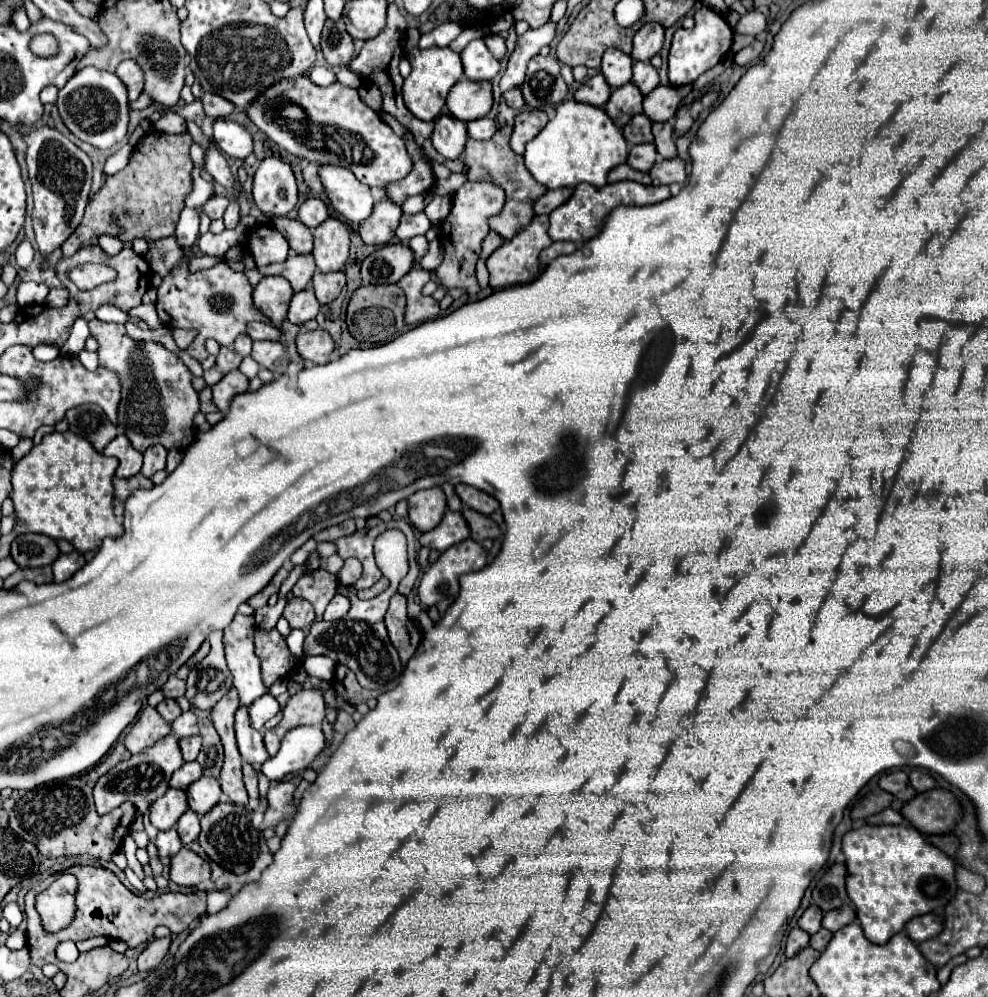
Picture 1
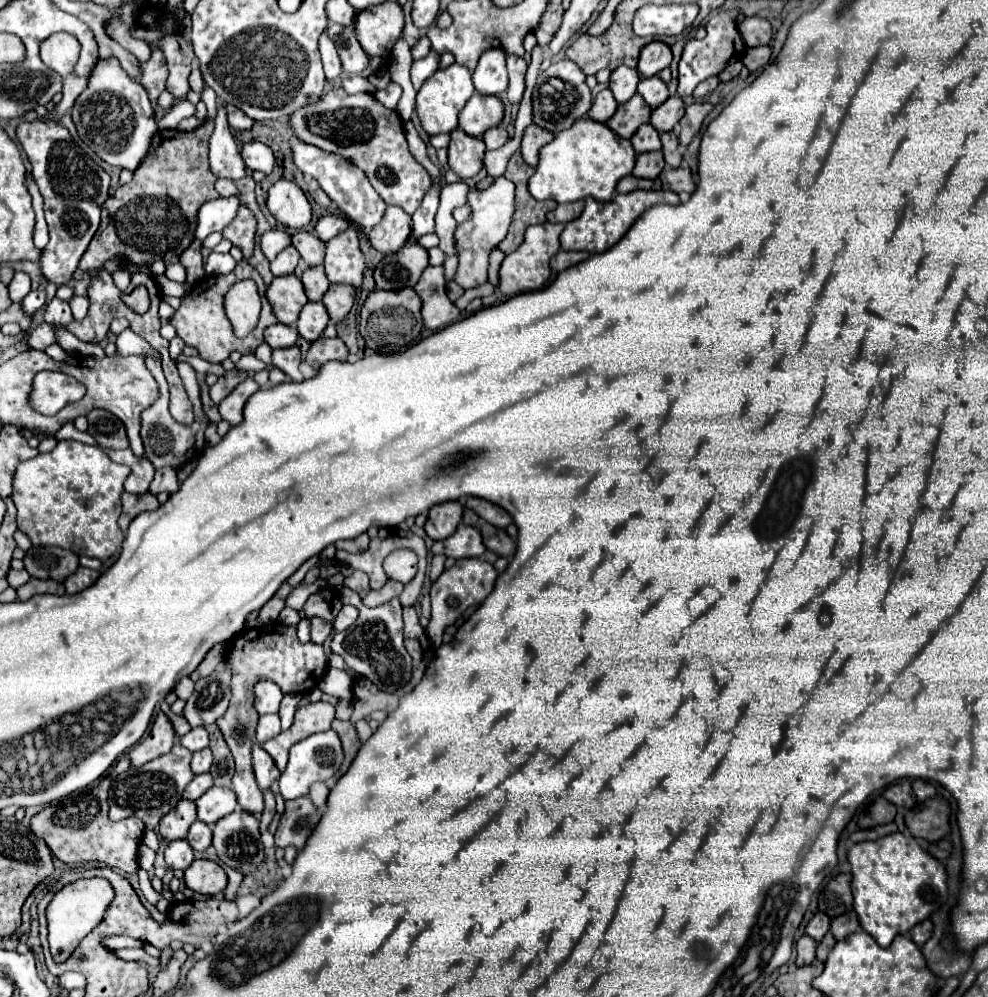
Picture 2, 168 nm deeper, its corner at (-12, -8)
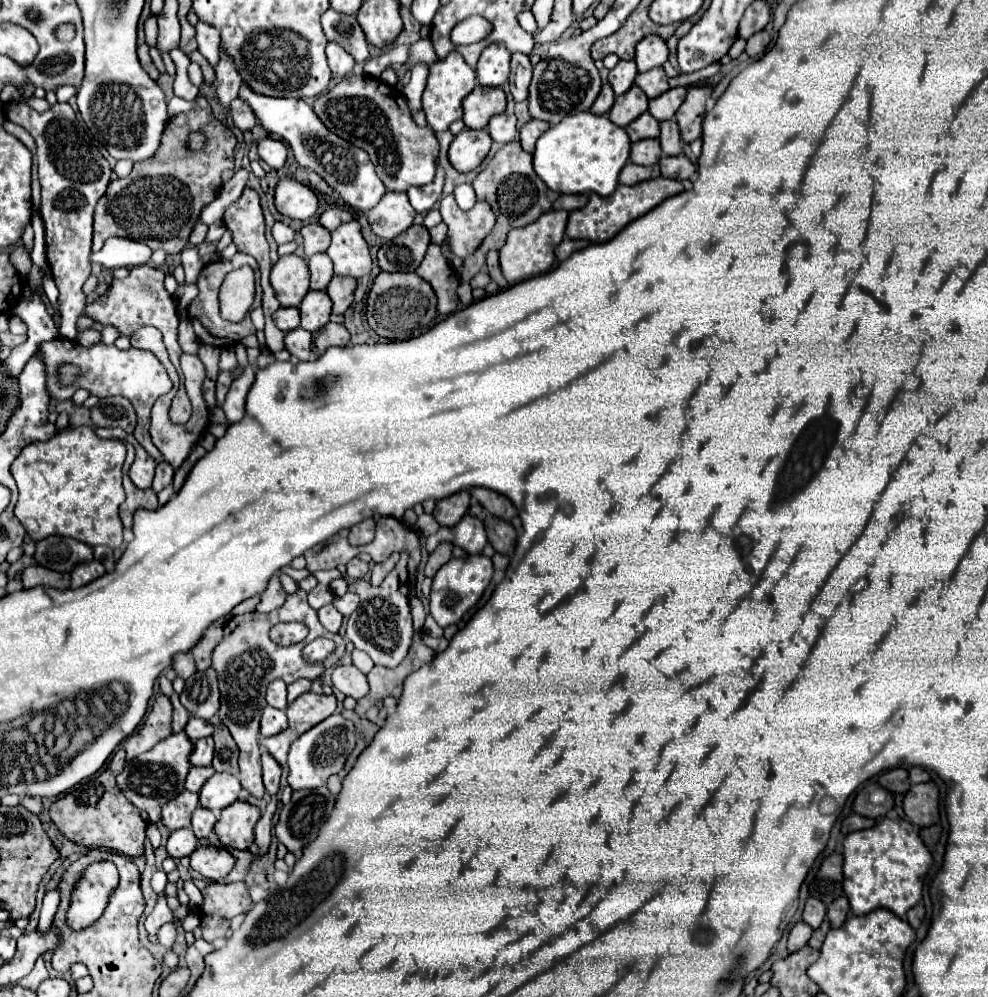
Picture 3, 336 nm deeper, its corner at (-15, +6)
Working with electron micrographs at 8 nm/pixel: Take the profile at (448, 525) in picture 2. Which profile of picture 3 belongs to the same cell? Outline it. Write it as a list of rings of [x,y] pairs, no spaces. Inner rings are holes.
[[[461,490],[439,500],[433,516],[441,526],[455,526],[463,518],[467,508],[469,508],[469,490]]]

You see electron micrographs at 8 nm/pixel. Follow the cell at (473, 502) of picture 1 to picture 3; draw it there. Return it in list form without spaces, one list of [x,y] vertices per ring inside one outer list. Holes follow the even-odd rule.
[[[471,488],[471,496],[477,498],[485,510],[489,510],[491,514],[495,514],[495,516],[507,520],[507,522],[513,516],[517,516],[517,508],[511,504],[511,500],[505,498],[499,492],[495,492],[495,490],[489,490],[489,488]]]

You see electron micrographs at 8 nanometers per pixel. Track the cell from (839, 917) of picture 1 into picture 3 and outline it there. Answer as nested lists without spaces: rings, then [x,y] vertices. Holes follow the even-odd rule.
[[[839,896],[839,900],[835,900],[833,904],[829,904],[827,916],[831,920],[831,928],[841,928],[849,912],[851,912],[851,906],[849,906],[847,896]]]

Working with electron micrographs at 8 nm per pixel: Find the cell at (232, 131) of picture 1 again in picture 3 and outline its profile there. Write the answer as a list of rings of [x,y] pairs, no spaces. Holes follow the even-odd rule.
[[[271,136],[261,138],[257,142],[257,150],[259,150],[259,158],[265,160],[273,170],[279,170],[285,164],[287,158],[287,148],[281,140],[275,140]]]

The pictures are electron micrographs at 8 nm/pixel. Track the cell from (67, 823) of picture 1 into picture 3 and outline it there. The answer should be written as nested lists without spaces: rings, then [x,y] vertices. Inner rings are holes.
[[[105,768],[103,772],[79,782],[71,792],[51,804],[49,816],[59,832],[79,846],[109,848],[113,852],[135,858],[143,854],[143,840],[149,818],[143,810],[125,800],[115,784],[115,776],[117,774],[113,774],[111,768]]]

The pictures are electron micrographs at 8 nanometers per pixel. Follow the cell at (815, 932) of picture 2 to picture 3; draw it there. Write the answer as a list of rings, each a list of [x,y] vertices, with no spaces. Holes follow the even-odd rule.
[[[809,898],[805,904],[805,912],[803,912],[803,922],[807,922],[811,928],[819,928],[823,918],[827,916],[827,908],[821,900]]]

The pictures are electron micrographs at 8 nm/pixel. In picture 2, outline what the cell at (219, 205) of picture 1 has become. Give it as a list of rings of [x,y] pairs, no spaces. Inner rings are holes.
[[[240,206],[238,216],[234,218],[234,222],[230,226],[224,228],[222,234],[226,240],[230,240],[234,246],[238,246],[242,250],[244,260],[252,258],[254,236],[256,236],[256,218],[246,206]]]

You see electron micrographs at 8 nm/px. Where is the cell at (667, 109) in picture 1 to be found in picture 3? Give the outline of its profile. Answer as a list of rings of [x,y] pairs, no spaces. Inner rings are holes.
[[[671,88],[671,90],[663,92],[661,96],[649,100],[649,114],[653,118],[657,118],[659,122],[671,120],[675,116],[677,108],[683,104],[685,92],[687,92],[687,88]]]

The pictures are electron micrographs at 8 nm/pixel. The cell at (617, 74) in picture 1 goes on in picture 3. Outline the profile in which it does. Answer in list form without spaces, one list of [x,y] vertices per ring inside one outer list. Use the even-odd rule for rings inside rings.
[[[621,60],[613,70],[609,70],[609,82],[611,82],[617,96],[627,92],[633,86],[635,74],[637,74],[637,66],[635,66],[633,60],[631,62]]]

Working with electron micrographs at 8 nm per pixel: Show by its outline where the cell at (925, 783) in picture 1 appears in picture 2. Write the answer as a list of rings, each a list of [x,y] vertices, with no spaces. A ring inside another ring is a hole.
[[[914,780],[914,782],[912,782],[912,792],[916,794],[916,798],[918,798],[920,802],[936,794],[934,786],[932,786],[932,784],[928,784],[928,782],[924,782],[924,780]]]

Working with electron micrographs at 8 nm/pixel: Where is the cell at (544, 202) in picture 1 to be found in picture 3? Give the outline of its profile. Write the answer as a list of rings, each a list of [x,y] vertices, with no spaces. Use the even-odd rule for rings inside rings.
[[[563,194],[563,196],[557,198],[555,206],[557,206],[557,208],[563,208],[563,210],[567,210],[567,212],[571,212],[571,210],[583,208],[583,206],[587,204],[587,200],[589,200],[587,194]]]

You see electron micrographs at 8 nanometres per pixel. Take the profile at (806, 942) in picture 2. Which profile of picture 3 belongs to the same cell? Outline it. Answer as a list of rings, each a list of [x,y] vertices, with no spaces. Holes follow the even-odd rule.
[[[797,922],[789,934],[789,940],[787,940],[787,948],[789,952],[795,952],[795,950],[801,950],[803,946],[807,946],[809,938],[813,934],[813,928],[805,922]]]

